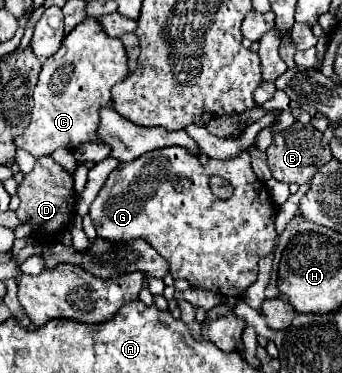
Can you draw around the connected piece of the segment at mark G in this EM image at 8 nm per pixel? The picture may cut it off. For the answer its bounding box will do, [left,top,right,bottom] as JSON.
[89,146,277,298]

